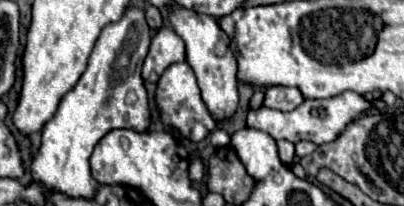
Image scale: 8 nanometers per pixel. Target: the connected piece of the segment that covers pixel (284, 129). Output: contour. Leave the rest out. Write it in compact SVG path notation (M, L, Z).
M342 92L340 96L332 96L332 98L324 98L324 100L306 100L304 104L300 104L298 108L294 108L290 112L260 106L258 110L248 112L248 126L268 132L274 140L284 138L294 144L300 140L310 140L314 144L326 144L326 142L332 142L346 128L348 122L352 122L358 114L366 112L370 106L372 104L368 100L364 100L360 94Z

